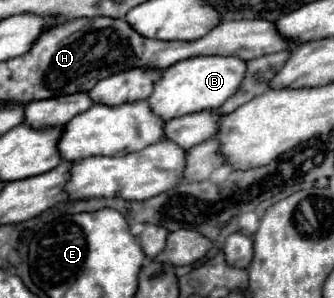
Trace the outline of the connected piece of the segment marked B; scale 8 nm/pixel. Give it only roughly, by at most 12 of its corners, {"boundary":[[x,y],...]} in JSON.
{"boundary":[[184,59],[148,97],[174,119],[218,109],[240,89],[246,61]]}

